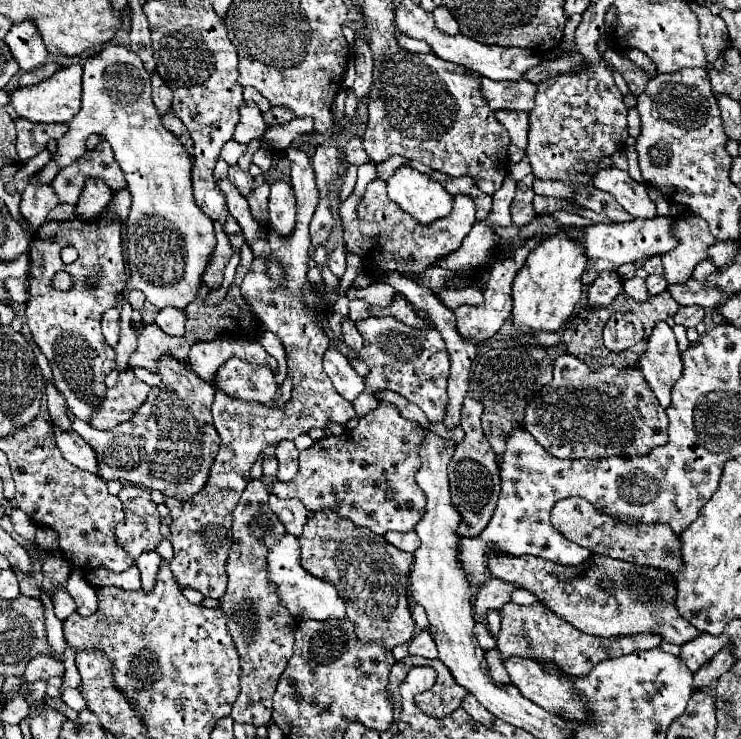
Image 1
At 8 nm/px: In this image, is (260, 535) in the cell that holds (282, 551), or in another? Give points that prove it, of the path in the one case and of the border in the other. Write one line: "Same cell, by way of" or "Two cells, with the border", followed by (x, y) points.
Two cells, with the border (286, 533), (281, 540), (269, 548), (269, 553), (266, 557), (267, 578), (270, 585), (277, 591), (278, 603), (281, 603), (282, 606)

